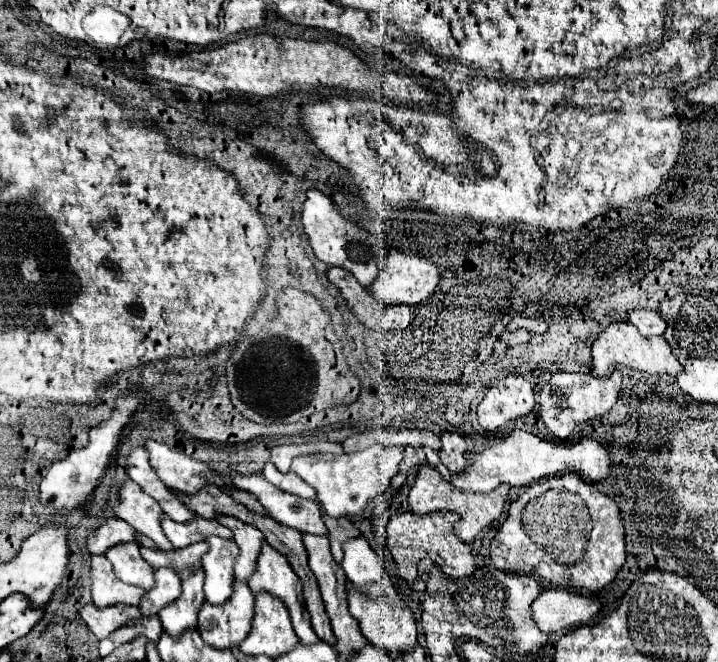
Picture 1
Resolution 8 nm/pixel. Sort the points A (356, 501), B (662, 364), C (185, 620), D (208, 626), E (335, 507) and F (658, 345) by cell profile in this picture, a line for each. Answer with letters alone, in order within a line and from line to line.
A E
B F
C
D

